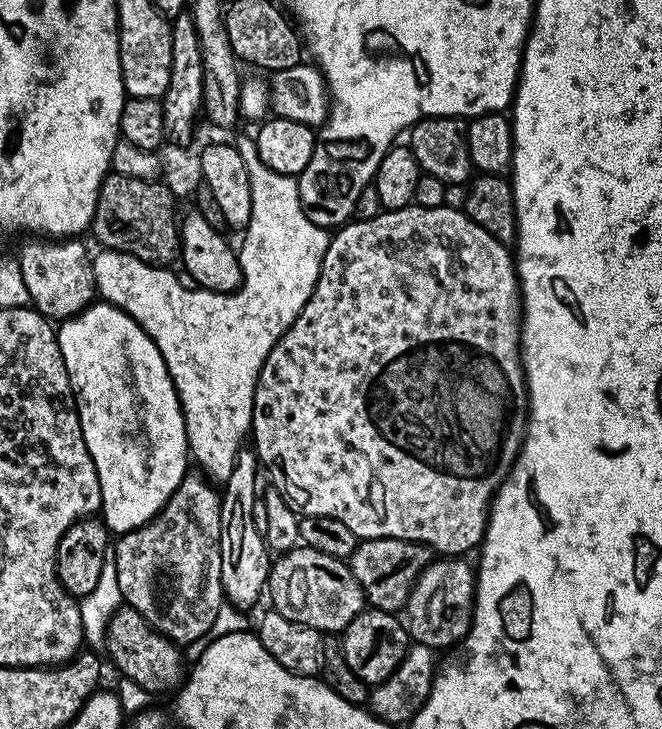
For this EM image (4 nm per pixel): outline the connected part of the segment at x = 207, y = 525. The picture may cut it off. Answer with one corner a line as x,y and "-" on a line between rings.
185,475
178,490
174,490
172,497
164,503
164,509
150,523
123,533
117,539
120,541
114,544
116,584
124,595
123,603
138,610
138,614
146,618
150,627
177,646
192,644
200,639
203,641
209,635
207,632
215,626
220,616
220,607
226,604
220,561
221,493
217,489
215,492
211,488
213,485
203,475
192,475

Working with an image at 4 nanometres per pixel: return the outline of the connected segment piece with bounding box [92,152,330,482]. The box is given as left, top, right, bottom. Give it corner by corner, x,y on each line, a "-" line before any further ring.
244,152
242,162
246,162
246,170
252,168
252,221
243,229
244,245
238,248
242,279
236,291
210,292
201,287
186,290
178,282
175,271
147,264
125,252
100,250
92,256
99,299
128,314
158,346
184,412
191,459
195,463
197,460
205,468
203,471
216,482
228,480
230,470
234,470
234,462
252,426
254,394
264,359
312,297
330,239
329,229
319,228
304,211
297,177
270,170
266,162
258,158
258,152

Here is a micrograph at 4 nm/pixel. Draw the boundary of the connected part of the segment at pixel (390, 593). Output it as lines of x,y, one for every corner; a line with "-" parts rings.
370,538
357,543
354,554
348,556
346,563
354,578
358,578
358,586
362,586
364,599
371,607
399,613
407,609
414,582
433,559
433,549
427,544
418,543
417,540

